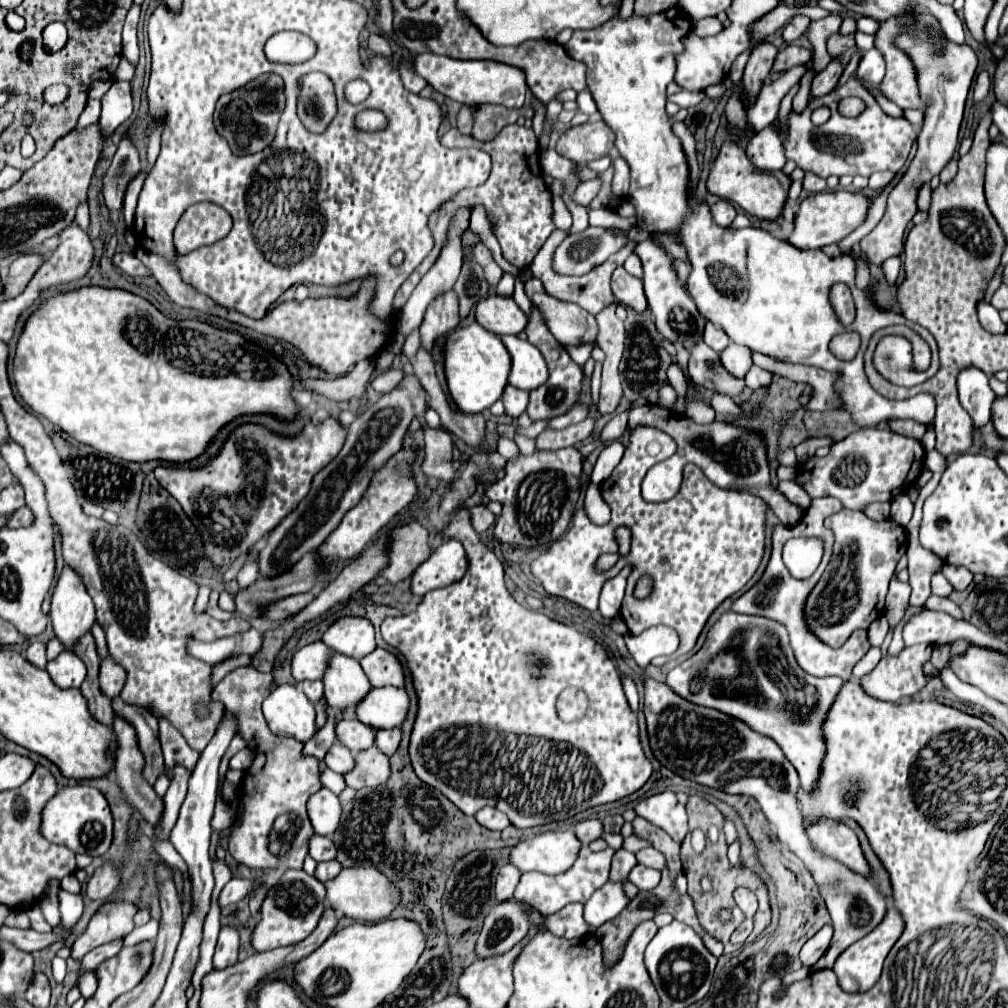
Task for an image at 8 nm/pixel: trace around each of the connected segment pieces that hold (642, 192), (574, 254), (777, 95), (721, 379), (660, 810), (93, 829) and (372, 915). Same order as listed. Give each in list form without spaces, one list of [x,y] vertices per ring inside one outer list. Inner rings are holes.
[[[619,13],[611,17],[611,21],[589,29],[589,31],[575,31],[569,43],[565,45],[565,51],[569,57],[575,61],[585,63],[587,67],[587,87],[597,103],[597,109],[603,117],[603,121],[613,129],[615,133],[615,147],[621,153],[621,157],[629,163],[631,167],[631,189],[627,193],[627,199],[635,205],[637,209],[637,225],[645,227],[647,231],[679,231],[687,253],[689,253],[689,263],[691,263],[691,275],[689,275],[689,295],[693,297],[697,309],[701,315],[721,327],[729,339],[737,345],[745,345],[751,351],[759,351],[767,357],[773,357],[777,361],[785,363],[803,363],[803,365],[815,365],[819,369],[831,371],[839,375],[837,389],[841,393],[841,399],[845,403],[847,413],[857,421],[861,427],[871,427],[877,423],[883,423],[887,419],[915,419],[925,425],[929,425],[935,417],[935,401],[931,393],[919,393],[905,401],[889,401],[883,395],[879,395],[867,381],[865,371],[863,371],[863,353],[867,349],[869,337],[883,327],[903,323],[907,325],[909,321],[893,311],[879,309],[875,305],[871,289],[857,289],[855,287],[855,261],[849,255],[839,255],[835,259],[829,259],[821,249],[813,251],[803,251],[793,245],[787,245],[781,239],[775,239],[763,229],[747,227],[741,231],[733,231],[729,227],[719,227],[713,225],[709,207],[705,203],[695,203],[691,209],[687,207],[689,201],[689,167],[685,161],[683,147],[679,139],[671,131],[671,121],[665,111],[667,95],[665,89],[673,81],[675,75],[675,55],[683,53],[683,37],[691,31],[693,23],[687,17],[687,29],[679,29],[673,21],[665,17],[665,13],[655,13],[655,15],[631,15],[629,19],[621,19]],[[835,283],[845,283],[855,299],[855,309],[857,317],[851,325],[843,325],[835,309],[829,301],[829,291]],[[715,285],[735,285],[735,291],[729,295],[719,291]],[[845,331],[857,331],[861,335],[861,349],[855,359],[851,361],[839,361],[835,355],[829,351],[829,339],[833,335],[845,333]]]
[[[587,227],[581,233],[565,237],[553,253],[553,271],[561,275],[585,275],[593,267],[607,261],[609,255],[619,251],[629,239],[643,241],[649,233],[633,227],[627,235],[615,235],[607,229]]]
[[[797,65],[781,73],[773,83],[763,85],[757,101],[753,107],[747,109],[747,119],[755,127],[755,131],[761,131],[763,127],[771,125],[777,119],[779,103],[787,95],[787,91],[801,81],[801,77],[807,73],[807,65]]]
[[[699,341],[691,355],[689,355],[689,363],[687,363],[687,371],[693,383],[703,385],[711,391],[719,391],[725,395],[741,395],[745,381],[743,379],[735,379],[733,375],[729,375],[725,369],[721,369],[719,363],[719,355],[709,349],[703,341]]]
[[[665,791],[665,793],[651,795],[647,799],[641,799],[635,805],[635,813],[647,819],[651,825],[669,833],[671,839],[675,839],[677,843],[681,843],[689,831],[685,807],[677,801],[673,791]]]
[[[75,785],[75,787],[63,787],[59,793],[47,801],[43,813],[41,813],[41,835],[57,845],[65,845],[75,853],[87,853],[91,857],[103,855],[113,837],[113,819],[107,805],[107,799],[103,793],[89,785]]]
[[[351,867],[343,869],[333,881],[325,883],[327,889],[327,903],[345,917],[351,917],[355,921],[379,921],[387,919],[389,913],[399,903],[399,891],[397,887],[377,869],[373,867]]]

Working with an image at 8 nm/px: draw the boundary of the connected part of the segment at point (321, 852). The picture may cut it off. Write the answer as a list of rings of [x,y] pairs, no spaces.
[[[313,835],[311,837],[311,845],[309,845],[309,855],[319,863],[319,861],[329,861],[335,859],[335,845],[331,839],[321,837],[321,835]]]

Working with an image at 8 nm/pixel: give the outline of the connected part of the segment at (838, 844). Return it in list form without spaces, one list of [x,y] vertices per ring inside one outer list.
[[[823,819],[807,829],[807,837],[811,839],[813,849],[821,855],[847,865],[851,871],[869,875],[869,865],[861,853],[857,835],[847,825],[833,819]]]

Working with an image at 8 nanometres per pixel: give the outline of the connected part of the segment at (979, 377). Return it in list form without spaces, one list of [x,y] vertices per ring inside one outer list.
[[[963,369],[957,377],[959,399],[963,409],[969,413],[973,427],[981,429],[991,421],[991,405],[997,399],[989,387],[989,379],[979,369]]]

